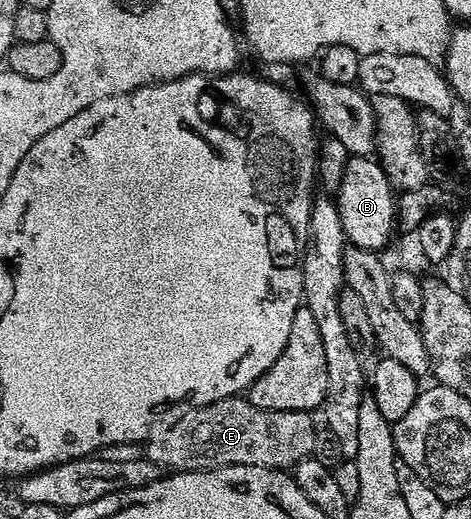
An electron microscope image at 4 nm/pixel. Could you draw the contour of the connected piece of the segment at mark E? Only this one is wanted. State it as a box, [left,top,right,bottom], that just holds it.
[148,396,320,472]

